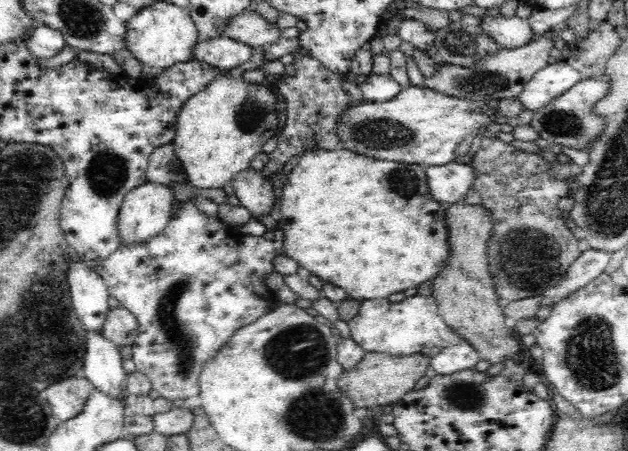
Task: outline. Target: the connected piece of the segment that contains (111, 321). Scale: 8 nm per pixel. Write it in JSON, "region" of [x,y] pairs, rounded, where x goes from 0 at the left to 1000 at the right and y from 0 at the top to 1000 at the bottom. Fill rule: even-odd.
{"region":[[[194,678],[175,683],[169,694],[162,741],[188,769],[209,767],[220,743],[220,721],[220,707],[207,687]]]}

